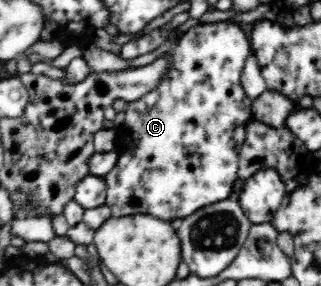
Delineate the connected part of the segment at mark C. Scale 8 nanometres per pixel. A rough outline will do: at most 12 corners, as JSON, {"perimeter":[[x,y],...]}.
{"perimeter":[[233,21],[181,36],[127,103],[113,217],[231,198],[252,100]]}

